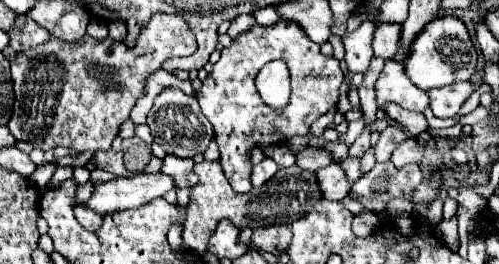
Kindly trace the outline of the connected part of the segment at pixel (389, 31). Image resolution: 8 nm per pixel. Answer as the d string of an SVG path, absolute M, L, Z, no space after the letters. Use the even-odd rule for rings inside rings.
M379 24L373 34L373 54L379 58L393 58L397 52L397 38L399 38L401 26L399 24Z

